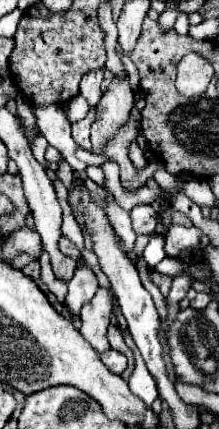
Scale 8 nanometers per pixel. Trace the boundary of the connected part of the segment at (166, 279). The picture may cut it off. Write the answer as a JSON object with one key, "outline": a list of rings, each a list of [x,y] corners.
{"outline":[[[149,270],[149,278],[151,278],[151,282],[153,284],[157,284],[159,286],[159,290],[161,290],[161,294],[163,296],[167,296],[167,292],[169,292],[169,286],[171,286],[171,276],[165,276],[165,274],[159,274],[159,272],[155,272],[155,270]]]}

